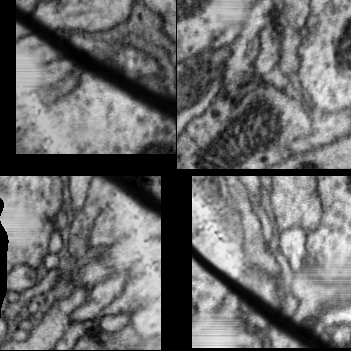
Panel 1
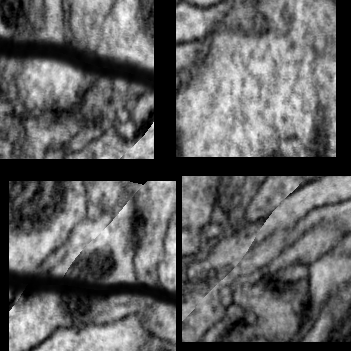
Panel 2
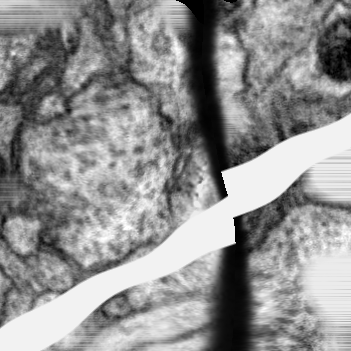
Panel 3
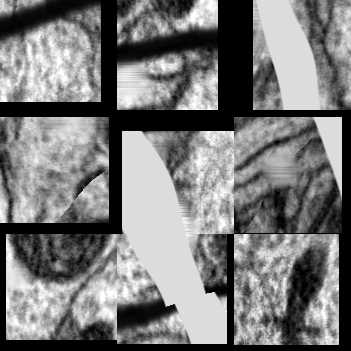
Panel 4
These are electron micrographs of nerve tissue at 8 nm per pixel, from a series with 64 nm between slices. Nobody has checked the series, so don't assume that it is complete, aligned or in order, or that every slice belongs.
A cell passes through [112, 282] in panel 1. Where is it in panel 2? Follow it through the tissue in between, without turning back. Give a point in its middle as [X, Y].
[259, 256]

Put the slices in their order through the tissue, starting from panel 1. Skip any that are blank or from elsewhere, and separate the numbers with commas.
1, 2, 4, 3

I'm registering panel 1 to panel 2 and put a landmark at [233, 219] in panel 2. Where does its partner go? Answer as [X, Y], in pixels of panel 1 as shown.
[73, 247]

